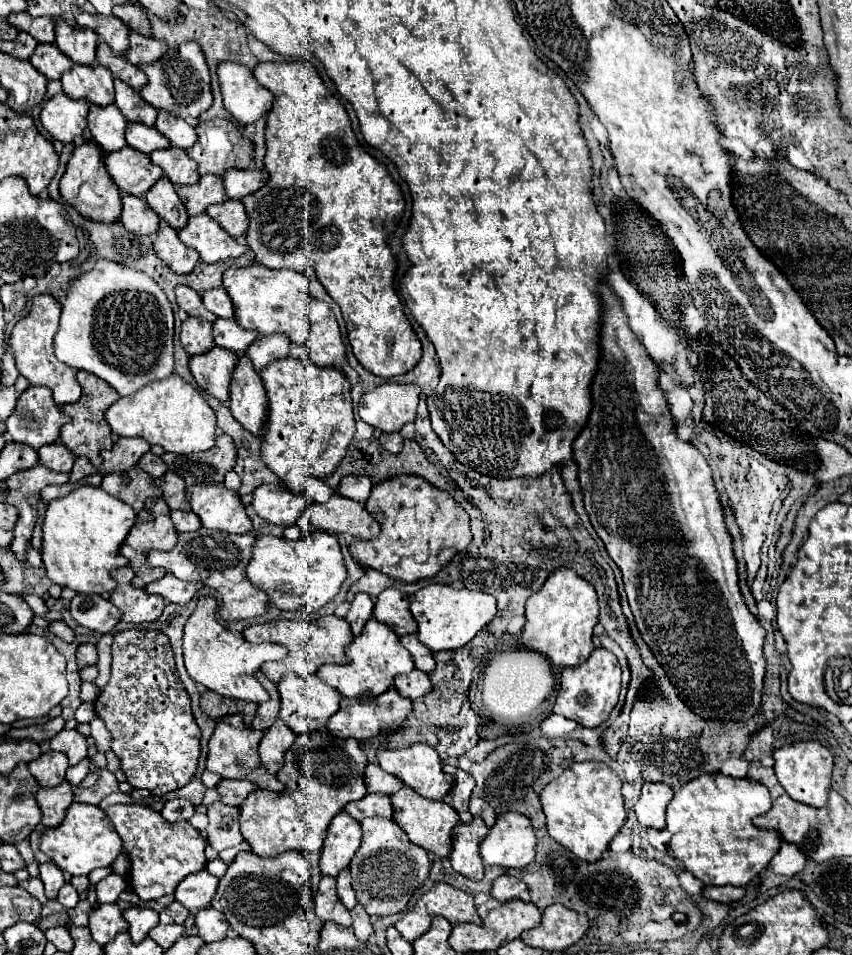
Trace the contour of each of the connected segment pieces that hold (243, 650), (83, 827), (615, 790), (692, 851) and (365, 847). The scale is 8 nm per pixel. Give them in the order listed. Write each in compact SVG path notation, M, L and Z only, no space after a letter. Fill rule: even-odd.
M200 596L194 612L190 614L184 626L182 650L190 678L228 698L238 698L256 704L268 700L268 692L256 680L254 672L262 666L262 662L282 660L288 654L288 650L278 644L250 644L242 636L238 638L216 620L214 612L216 612L216 600L212 596Z
M72 804L66 812L66 818L56 828L40 826L40 850L58 866L52 862L40 864L40 880L46 886L46 896L52 900L58 896L58 890L64 886L62 870L70 872L72 876L90 874L94 868L100 866L112 866L116 856L122 852L122 840L118 838L114 826L110 824L110 818L106 812L92 804Z
M600 762L572 764L554 782L550 782L540 794L540 802L546 814L548 834L558 844L574 852L580 860L586 862L598 860L608 848L608 844L612 842L612 838L620 832L626 820L620 786L622 782L606 764Z
M702 774L688 784L684 784L672 798L666 808L666 830L670 830L670 850L684 864L688 872L692 872L704 886L746 886L760 870L764 870L774 854L780 850L782 840L778 840L778 832L770 832L768 828L756 828L752 824L752 816L765 814L772 807L770 792L760 782L752 782L748 778L736 780L716 774Z
M366 818L360 822L360 826L364 832L362 846L356 852L354 860L350 862L350 870L346 868L338 876L338 896L348 910L352 910L360 902L370 916L396 914L406 908L414 890L428 878L430 872L428 852L412 844L406 832L392 818ZM350 872L354 882L350 880Z

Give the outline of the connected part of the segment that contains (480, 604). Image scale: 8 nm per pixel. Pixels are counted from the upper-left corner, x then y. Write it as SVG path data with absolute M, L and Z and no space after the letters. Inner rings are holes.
M432 584L414 594L410 612L418 622L418 640L432 652L454 650L468 644L496 614L496 600L490 594L474 590L452 590L444 584Z

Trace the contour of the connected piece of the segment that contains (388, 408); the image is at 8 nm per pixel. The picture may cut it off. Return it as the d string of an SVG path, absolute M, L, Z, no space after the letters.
M380 384L360 398L358 416L382 432L398 432L406 422L414 422L418 396L416 384Z

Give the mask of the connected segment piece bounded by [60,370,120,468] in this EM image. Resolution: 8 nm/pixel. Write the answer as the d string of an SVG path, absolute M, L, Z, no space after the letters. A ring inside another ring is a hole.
M78 372L78 382L82 386L82 396L78 402L74 404L66 404L66 406L60 406L60 410L64 414L68 414L72 418L72 422L64 424L60 428L60 440L66 448L70 448L76 456L86 456L92 460L92 464L98 468L102 464L102 458L100 458L100 450L110 450L114 440L112 440L112 430L104 418L106 410L110 404L114 404L120 396L118 392L114 392L114 388L110 384L106 384L104 380L100 380L98 376L90 374L90 372Z

